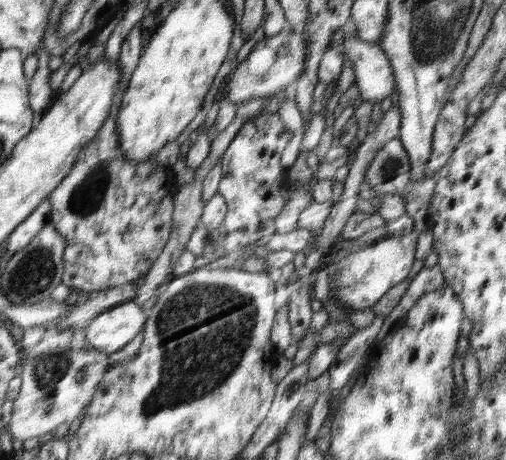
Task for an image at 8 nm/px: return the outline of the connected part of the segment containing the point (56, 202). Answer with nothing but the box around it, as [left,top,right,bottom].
[48,23,174,293]

